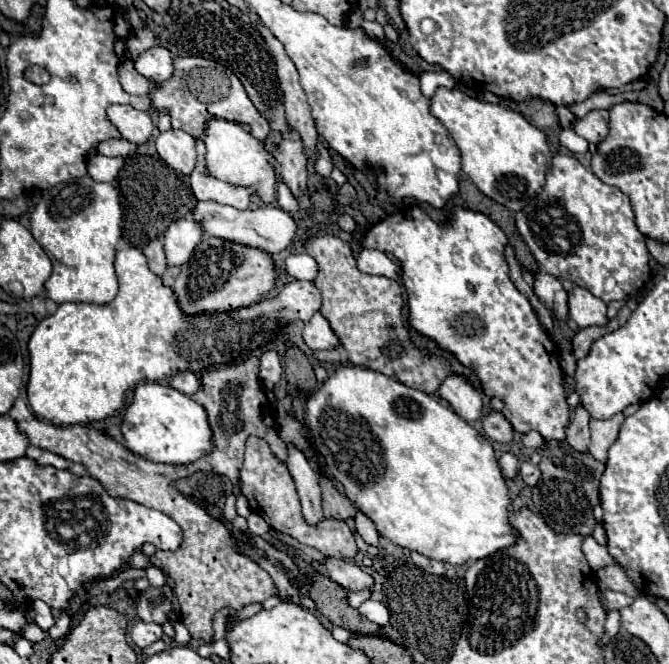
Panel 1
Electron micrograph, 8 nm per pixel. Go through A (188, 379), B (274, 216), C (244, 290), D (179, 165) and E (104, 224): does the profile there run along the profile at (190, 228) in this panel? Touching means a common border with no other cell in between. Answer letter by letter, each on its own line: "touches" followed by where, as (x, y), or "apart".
A: apart
B: touches (198, 223)
C: touches (193, 251)
D: apart
E: apart

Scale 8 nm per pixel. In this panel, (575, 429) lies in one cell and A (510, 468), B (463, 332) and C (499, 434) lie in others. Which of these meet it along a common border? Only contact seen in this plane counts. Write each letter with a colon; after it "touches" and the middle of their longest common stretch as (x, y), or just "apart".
A: apart
B: touches (568, 424)
C: apart

